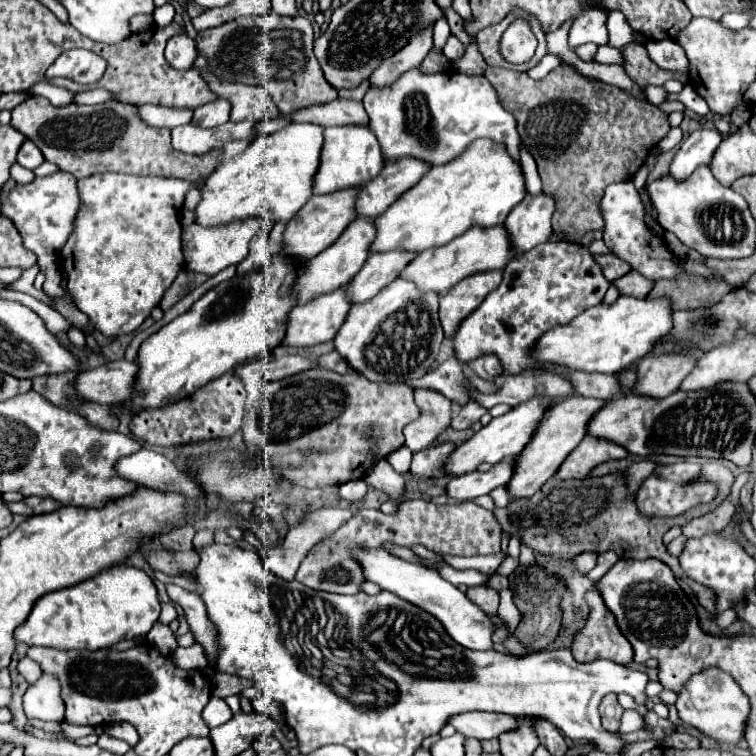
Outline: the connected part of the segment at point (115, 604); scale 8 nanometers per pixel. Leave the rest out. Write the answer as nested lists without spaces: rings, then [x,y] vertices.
[[[116,564],[76,586],[50,592],[44,598],[40,598],[32,608],[28,620],[16,628],[14,640],[30,646],[46,646],[56,650],[106,650],[122,640],[146,634],[152,628],[152,622],[158,620],[158,616],[160,616],[160,600],[152,578],[140,568]]]

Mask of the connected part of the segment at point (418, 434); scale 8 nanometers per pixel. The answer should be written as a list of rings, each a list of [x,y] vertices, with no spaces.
[[[414,390],[416,404],[420,406],[420,418],[404,428],[406,446],[412,452],[430,448],[438,436],[450,426],[452,402],[434,390]]]

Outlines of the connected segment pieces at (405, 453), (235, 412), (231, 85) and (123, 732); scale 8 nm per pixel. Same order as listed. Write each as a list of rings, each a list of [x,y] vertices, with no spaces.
[[[402,446],[400,450],[392,452],[392,454],[390,454],[386,460],[390,462],[390,466],[392,466],[396,472],[400,472],[400,474],[406,474],[406,472],[408,472],[408,468],[410,468],[412,452],[410,452],[406,446]]]
[[[228,372],[208,382],[192,396],[174,402],[172,406],[154,410],[152,412],[154,418],[148,418],[148,410],[138,412],[136,416],[132,416],[128,428],[134,438],[152,446],[184,446],[206,440],[224,440],[238,432],[244,416],[244,400],[246,400],[246,390],[242,380]]]
[[[202,70],[202,78],[214,94],[232,102],[230,120],[234,122],[240,122],[240,120],[258,122],[264,118],[274,118],[278,114],[276,104],[272,102],[272,98],[262,86],[246,86],[238,82],[220,80],[208,70]]]
[[[116,722],[116,724],[108,726],[108,728],[104,728],[104,732],[112,734],[114,738],[124,738],[132,748],[138,744],[138,738],[140,738],[138,732],[130,724],[126,724],[126,722]]]

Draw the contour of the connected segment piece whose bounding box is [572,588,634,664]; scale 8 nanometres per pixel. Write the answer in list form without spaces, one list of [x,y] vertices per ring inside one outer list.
[[[592,588],[586,594],[590,606],[590,618],[586,626],[576,634],[572,644],[572,654],[578,662],[606,658],[616,664],[630,664],[634,650],[616,626],[614,614],[606,608],[600,592]]]

